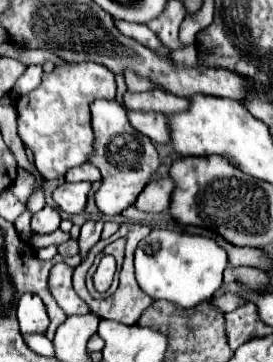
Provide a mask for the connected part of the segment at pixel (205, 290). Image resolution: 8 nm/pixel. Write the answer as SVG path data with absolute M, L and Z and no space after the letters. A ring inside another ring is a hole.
M153 229L135 251L135 275L139 287L153 299L165 299L179 307L195 307L211 299L221 287L227 253L211 237L181 233L173 229Z

